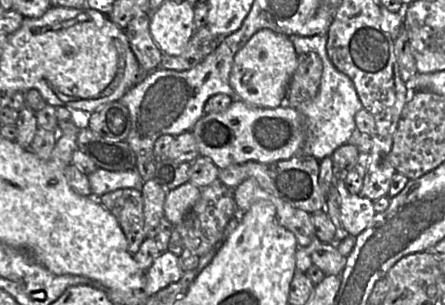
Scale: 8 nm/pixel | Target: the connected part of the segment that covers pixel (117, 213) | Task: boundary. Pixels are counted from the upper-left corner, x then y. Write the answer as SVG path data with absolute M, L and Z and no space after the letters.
M118 189L100 196L99 202L117 219L127 238L128 251L134 255L146 238L141 191Z

